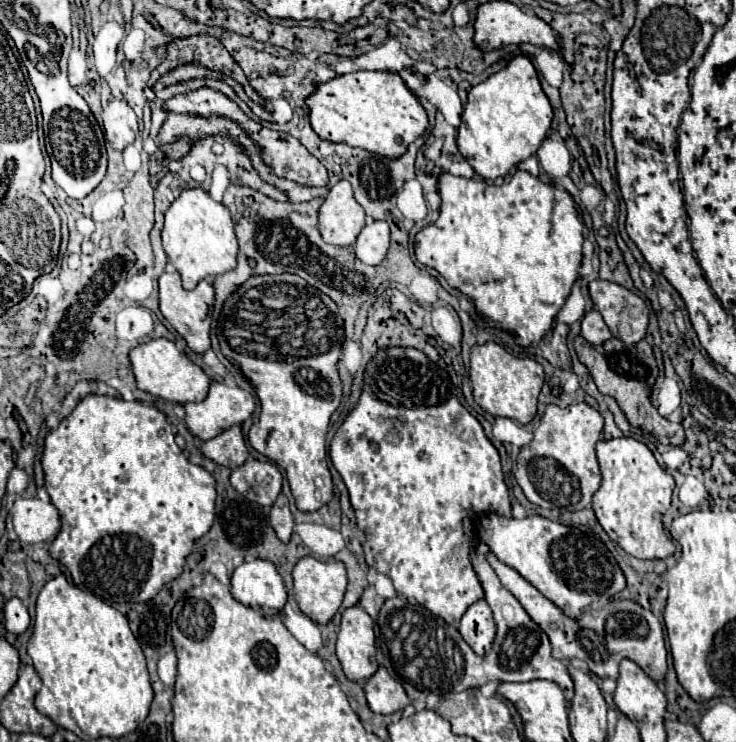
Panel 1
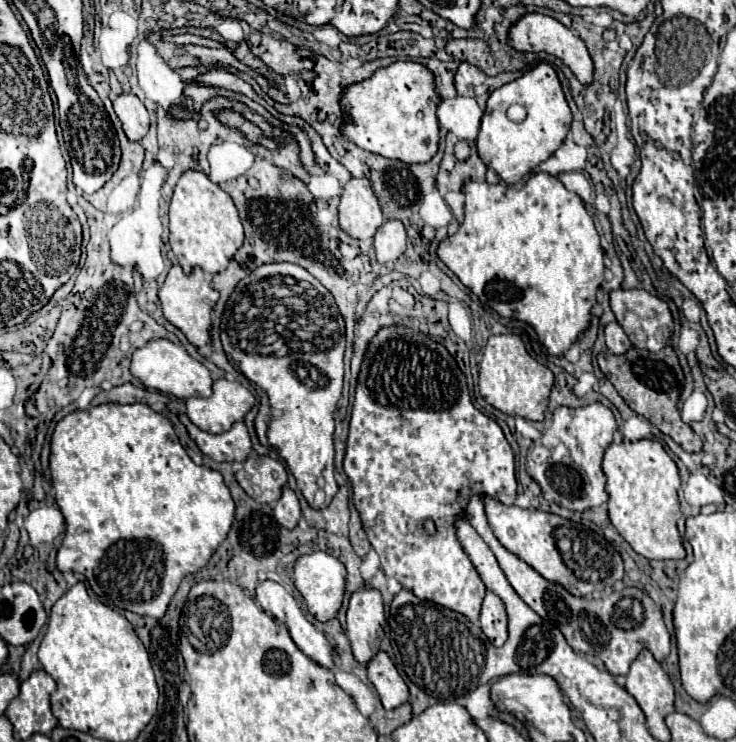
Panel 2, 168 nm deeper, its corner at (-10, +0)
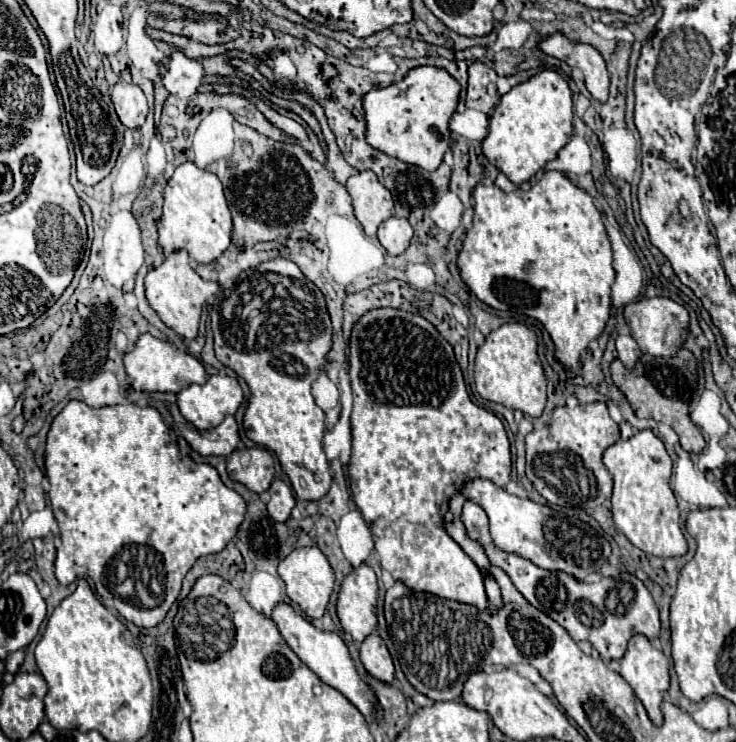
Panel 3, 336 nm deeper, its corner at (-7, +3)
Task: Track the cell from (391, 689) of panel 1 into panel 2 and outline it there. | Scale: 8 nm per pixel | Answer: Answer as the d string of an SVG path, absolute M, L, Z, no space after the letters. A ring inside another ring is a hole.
M380 651L370 661L368 679L374 685L374 689L376 689L376 693L378 693L378 697L380 697L380 701L382 701L386 711L400 707L410 697L404 679L400 677L400 673L396 671L394 663L390 661L390 657L384 651Z

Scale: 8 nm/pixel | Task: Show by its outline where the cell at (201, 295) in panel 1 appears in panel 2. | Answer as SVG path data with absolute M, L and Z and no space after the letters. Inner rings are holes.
M172 265L172 269L166 275L164 285L158 291L158 297L160 297L160 303L162 303L164 317L174 327L178 327L192 345L202 347L210 341L210 325L212 325L210 313L212 313L212 309L214 309L220 295L212 287L212 283L204 277L204 273L198 271L198 267L190 275L184 275L180 265Z

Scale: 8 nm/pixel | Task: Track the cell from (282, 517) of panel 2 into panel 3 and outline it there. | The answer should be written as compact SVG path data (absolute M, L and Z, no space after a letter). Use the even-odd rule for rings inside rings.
M273 480L269 488L269 496L271 496L267 502L269 516L277 522L285 522L291 516L291 508L295 506L293 490L283 480Z

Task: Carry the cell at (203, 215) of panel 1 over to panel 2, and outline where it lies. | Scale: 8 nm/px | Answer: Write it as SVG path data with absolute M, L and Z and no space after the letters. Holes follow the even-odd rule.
M186 171L174 187L170 203L170 247L186 275L190 275L194 267L212 275L222 273L242 243L244 231L230 195L226 195L226 191L212 183L204 173Z

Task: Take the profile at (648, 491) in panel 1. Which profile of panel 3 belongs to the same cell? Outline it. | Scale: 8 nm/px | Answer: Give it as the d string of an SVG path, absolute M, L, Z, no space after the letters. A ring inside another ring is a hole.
M641 430L629 440L619 440L609 446L603 454L603 462L615 480L611 512L617 530L647 554L683 556L687 552L687 540L679 528L679 508L669 486L673 462L653 430Z

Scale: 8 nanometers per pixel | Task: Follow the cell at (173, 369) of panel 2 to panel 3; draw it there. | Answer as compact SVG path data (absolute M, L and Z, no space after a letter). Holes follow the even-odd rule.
M143 334L137 340L133 350L129 350L123 356L123 364L125 364L127 376L131 380L131 386L137 392L173 392L173 394L177 394L191 384L205 384L205 380L207 380L205 368L197 358L175 348L169 342L153 338L151 334Z

